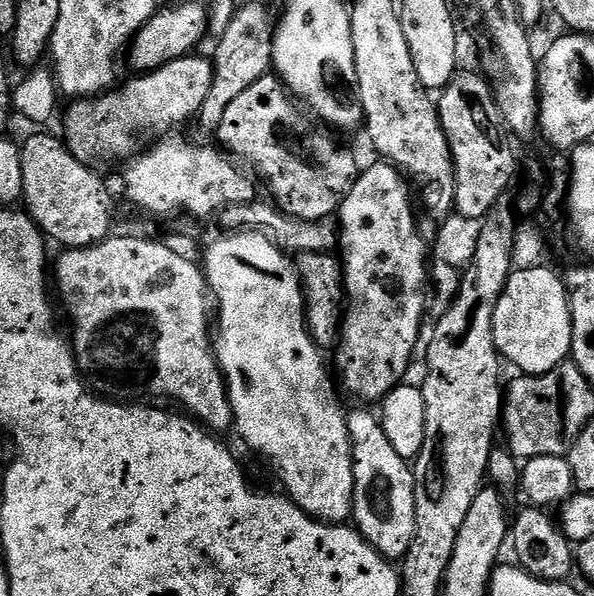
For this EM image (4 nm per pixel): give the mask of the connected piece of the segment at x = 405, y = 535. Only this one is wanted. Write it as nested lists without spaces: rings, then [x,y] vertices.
[[[355,408],[359,409],[347,413],[347,433],[351,437],[353,459],[353,525],[382,557],[399,563],[407,556],[417,527],[415,470],[389,444],[382,420],[367,410],[370,408]]]

